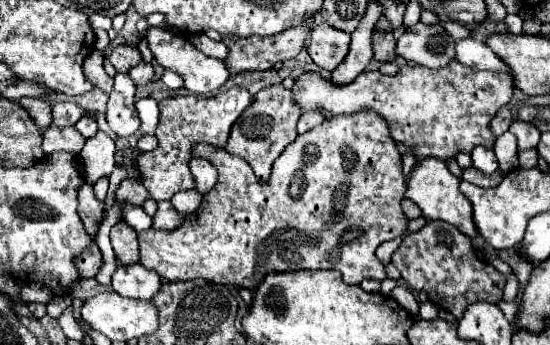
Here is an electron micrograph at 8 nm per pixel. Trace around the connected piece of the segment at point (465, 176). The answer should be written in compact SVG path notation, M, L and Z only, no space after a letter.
M474 166L462 170L462 180L468 180L468 182L472 182L472 184L476 184L476 186L482 186L482 188L496 186L498 182L502 182L502 178L504 178L504 172L502 172L502 170L496 170L496 172L490 174L490 176L488 176L488 174L482 174L482 172L476 170Z

